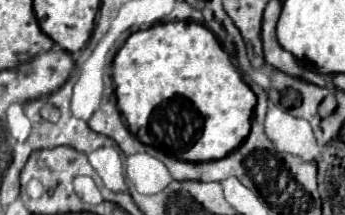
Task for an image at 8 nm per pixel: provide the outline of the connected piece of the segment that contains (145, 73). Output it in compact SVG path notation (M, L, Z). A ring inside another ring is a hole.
M169 21L133 33L119 49L113 61L115 95L129 131L169 157L183 161L213 161L233 153L249 135L255 93L243 81L239 69L231 63L217 37L195 21Z

